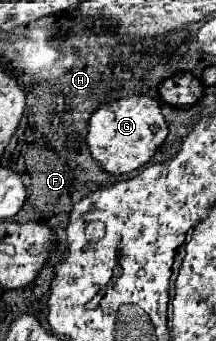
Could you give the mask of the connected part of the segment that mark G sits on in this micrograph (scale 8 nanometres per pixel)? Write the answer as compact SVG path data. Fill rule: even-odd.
M141 95L99 107L91 115L87 143L93 159L97 159L101 169L117 177L143 167L161 149L165 137L167 137L167 125L161 115L157 99Z

